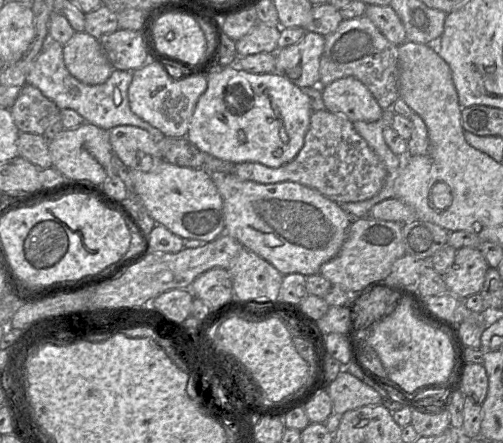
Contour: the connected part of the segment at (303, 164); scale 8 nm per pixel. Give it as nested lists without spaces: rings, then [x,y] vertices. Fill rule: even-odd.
[[[328,110],[313,111],[303,147],[290,162],[271,168],[257,162],[234,164],[230,173],[242,180],[261,184],[297,182],[319,191],[337,203],[359,202],[372,198],[383,187],[387,176],[384,162],[354,129],[349,119]]]

